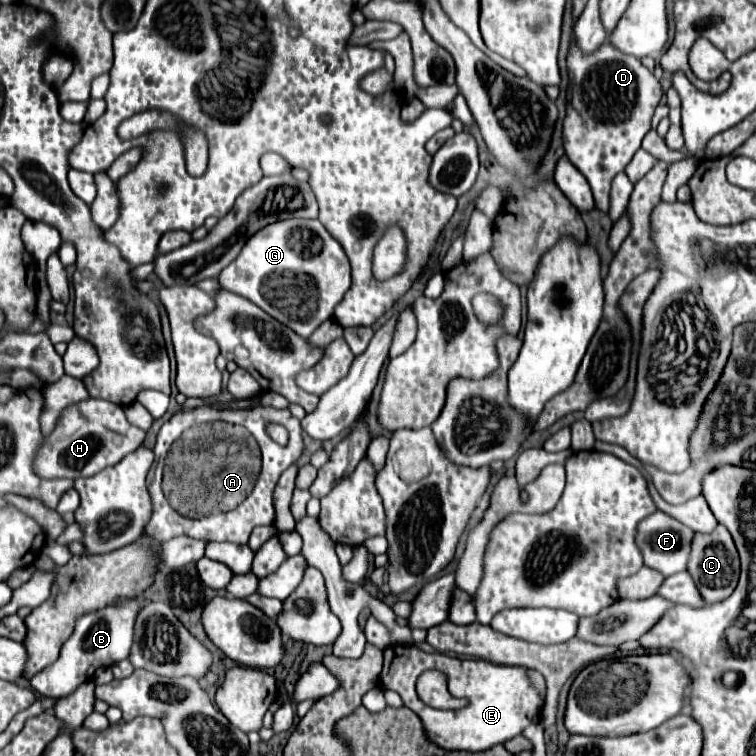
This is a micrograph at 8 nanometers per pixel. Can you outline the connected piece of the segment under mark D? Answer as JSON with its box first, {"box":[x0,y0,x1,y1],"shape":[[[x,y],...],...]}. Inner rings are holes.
{"box":[562,33,662,211],"shape":[[[574,33],[570,39],[566,67],[568,67],[568,103],[566,103],[566,117],[562,123],[564,149],[570,161],[576,165],[576,169],[588,179],[592,193],[594,193],[596,207],[600,211],[608,211],[610,209],[610,183],[616,173],[624,171],[632,155],[640,149],[644,135],[652,129],[650,123],[662,99],[662,85],[654,77],[654,73],[640,63],[638,57],[618,51],[610,43],[604,43],[604,47],[598,47],[592,53],[584,53],[576,45]]]}

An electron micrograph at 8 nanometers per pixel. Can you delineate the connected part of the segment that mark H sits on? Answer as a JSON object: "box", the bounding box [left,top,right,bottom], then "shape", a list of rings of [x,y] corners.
{"box":[34,399,144,479],"shape":[[[84,399],[68,405],[56,421],[50,435],[42,437],[42,445],[34,459],[34,473],[42,479],[78,479],[92,477],[106,467],[120,463],[122,457],[136,451],[144,441],[144,431],[130,425],[124,409],[106,399]]]}

